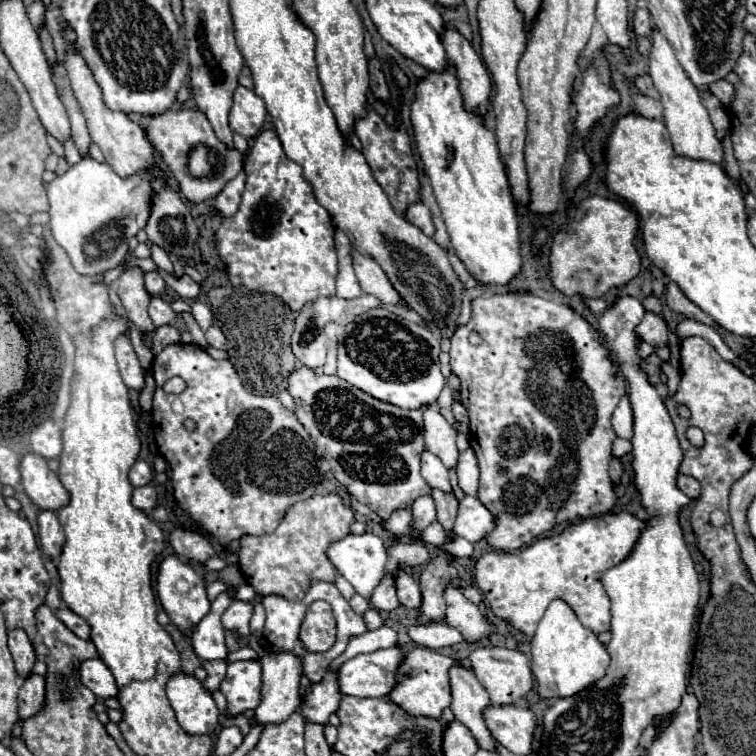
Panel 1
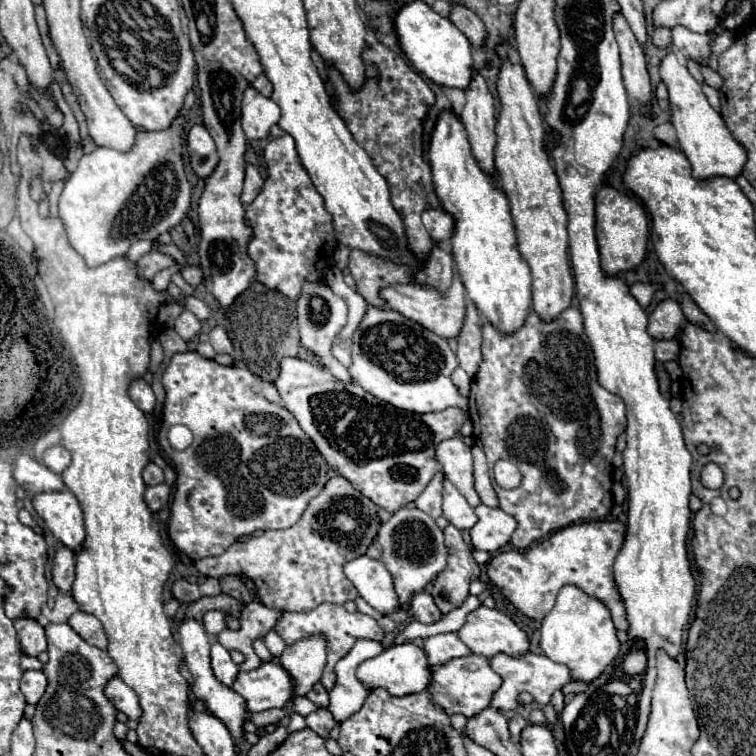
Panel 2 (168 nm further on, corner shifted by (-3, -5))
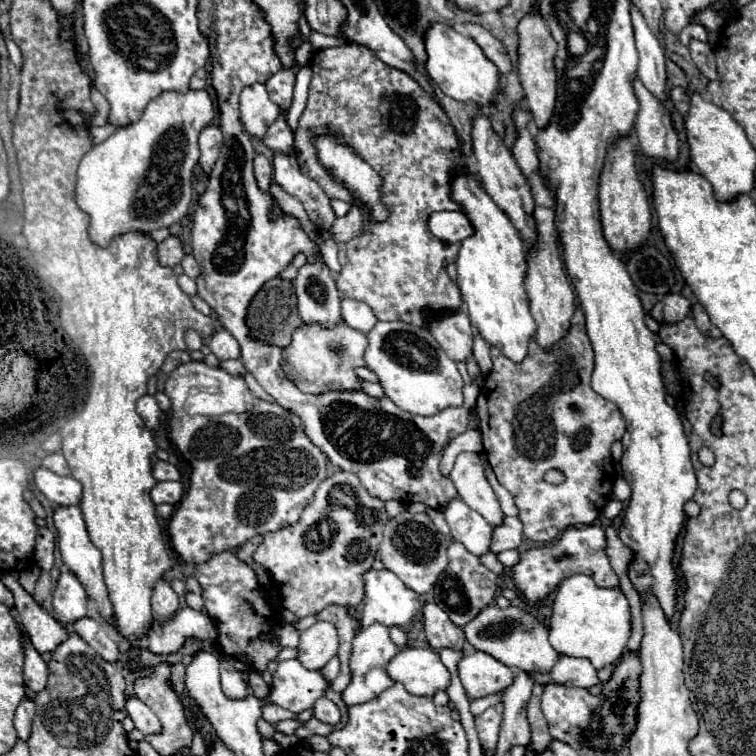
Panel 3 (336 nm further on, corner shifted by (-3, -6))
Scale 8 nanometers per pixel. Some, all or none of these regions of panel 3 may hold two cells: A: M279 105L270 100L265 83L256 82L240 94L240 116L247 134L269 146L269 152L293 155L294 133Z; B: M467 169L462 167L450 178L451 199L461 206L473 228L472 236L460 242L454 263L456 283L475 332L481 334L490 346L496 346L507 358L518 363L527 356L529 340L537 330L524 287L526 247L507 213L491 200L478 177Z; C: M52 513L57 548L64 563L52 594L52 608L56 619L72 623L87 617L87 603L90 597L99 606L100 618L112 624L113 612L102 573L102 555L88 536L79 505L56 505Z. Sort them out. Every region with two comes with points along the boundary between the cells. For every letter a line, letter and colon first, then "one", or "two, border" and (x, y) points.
A: two, border (281, 116), (266, 130), (260, 141)
B: one
C: two, border (64, 567), (78, 579), (88, 597)

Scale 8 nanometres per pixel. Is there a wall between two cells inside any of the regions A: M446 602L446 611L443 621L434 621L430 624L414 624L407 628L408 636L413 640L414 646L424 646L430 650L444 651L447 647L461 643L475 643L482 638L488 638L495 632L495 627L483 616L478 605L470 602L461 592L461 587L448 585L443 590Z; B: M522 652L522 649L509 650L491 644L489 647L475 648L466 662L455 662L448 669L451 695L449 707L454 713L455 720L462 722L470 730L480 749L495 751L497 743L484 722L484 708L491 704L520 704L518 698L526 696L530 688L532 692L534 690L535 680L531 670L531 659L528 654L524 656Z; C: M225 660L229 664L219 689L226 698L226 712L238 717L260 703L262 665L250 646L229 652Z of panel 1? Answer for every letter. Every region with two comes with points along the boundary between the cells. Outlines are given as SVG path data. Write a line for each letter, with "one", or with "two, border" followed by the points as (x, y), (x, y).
A: two, border (442, 621), (451, 625), (465, 641)
B: two, border (466, 662), (477, 681), (487, 693), (491, 703)
C: two, border (257, 660), (236, 660), (229, 663)

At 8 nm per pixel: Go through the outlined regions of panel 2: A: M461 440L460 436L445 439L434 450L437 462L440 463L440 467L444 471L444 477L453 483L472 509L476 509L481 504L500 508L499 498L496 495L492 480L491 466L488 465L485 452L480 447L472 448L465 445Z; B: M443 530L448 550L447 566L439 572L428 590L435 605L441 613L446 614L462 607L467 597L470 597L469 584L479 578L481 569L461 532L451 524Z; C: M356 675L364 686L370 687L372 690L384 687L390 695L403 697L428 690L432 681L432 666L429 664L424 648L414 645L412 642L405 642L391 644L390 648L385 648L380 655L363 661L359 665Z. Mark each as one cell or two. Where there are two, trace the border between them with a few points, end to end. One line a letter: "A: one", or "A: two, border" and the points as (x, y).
A: two, border (473, 448), (471, 450), (473, 484), (482, 503)
B: one
C: one

